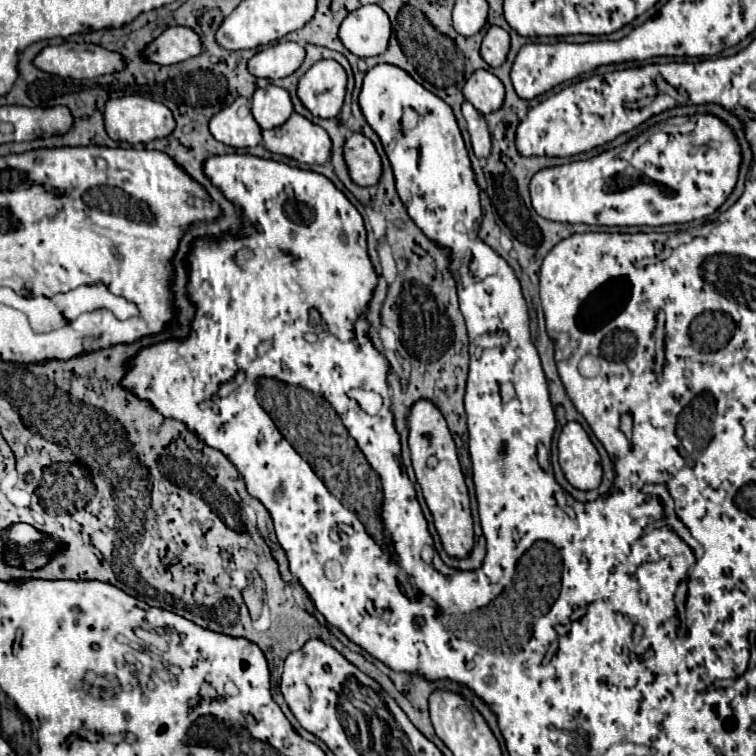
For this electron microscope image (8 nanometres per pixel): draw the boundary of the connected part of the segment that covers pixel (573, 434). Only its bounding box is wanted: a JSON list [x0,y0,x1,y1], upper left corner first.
[559,421,601,491]

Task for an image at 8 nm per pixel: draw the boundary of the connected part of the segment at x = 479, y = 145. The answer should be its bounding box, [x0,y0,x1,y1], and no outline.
[463,103,491,159]

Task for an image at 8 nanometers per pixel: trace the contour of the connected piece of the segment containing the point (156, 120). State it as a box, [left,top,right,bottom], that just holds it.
[103,95,175,145]

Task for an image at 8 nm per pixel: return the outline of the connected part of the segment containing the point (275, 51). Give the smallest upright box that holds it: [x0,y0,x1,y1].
[249,41,305,79]

